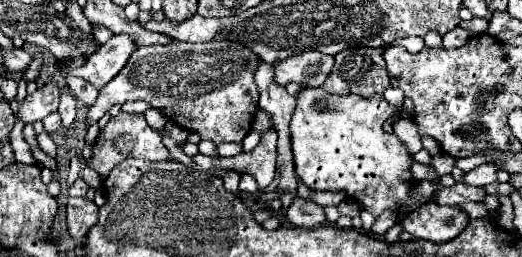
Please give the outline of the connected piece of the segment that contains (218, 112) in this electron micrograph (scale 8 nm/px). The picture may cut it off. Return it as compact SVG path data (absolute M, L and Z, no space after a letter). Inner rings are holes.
M209 41L209 43L181 43L139 47L123 73L99 89L97 103L89 109L87 123L99 121L115 103L143 99L159 109L169 121L201 135L201 139L223 143L241 141L255 117L259 91L255 85L255 71L261 59L239 41Z

